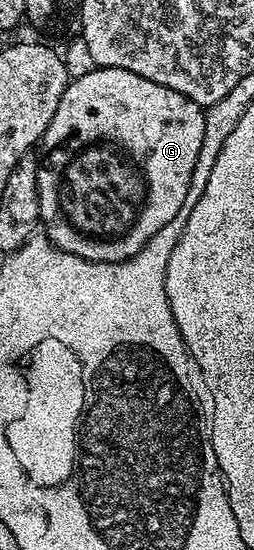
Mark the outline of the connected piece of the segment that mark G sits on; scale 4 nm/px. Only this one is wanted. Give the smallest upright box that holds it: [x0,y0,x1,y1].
[38,68,205,262]

